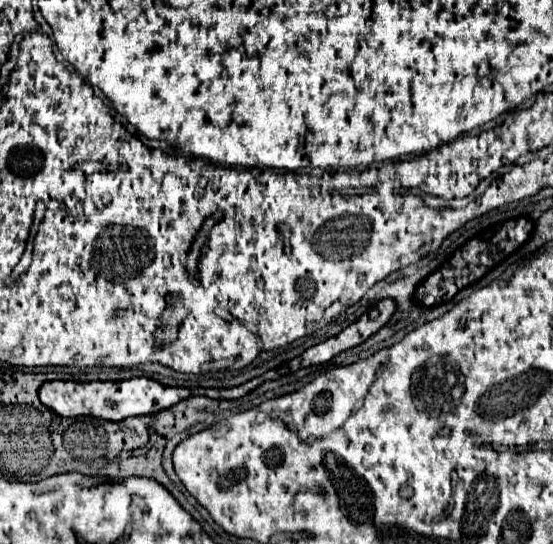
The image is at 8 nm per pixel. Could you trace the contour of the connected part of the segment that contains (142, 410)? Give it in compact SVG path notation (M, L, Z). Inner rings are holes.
M130 378L120 382L44 382L40 388L40 400L44 406L54 410L58 416L96 416L104 420L120 422L128 416L148 416L190 398L194 388L170 388L150 378Z

